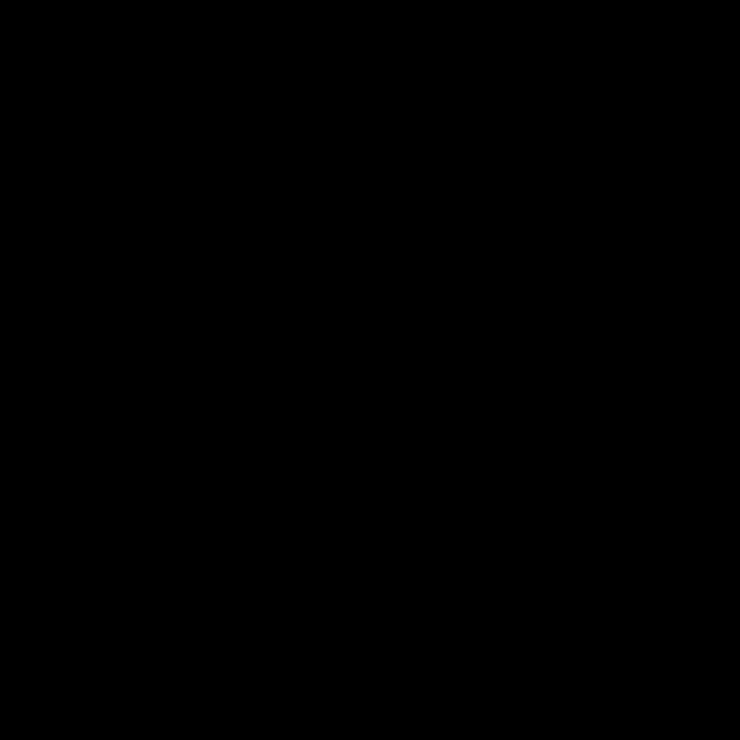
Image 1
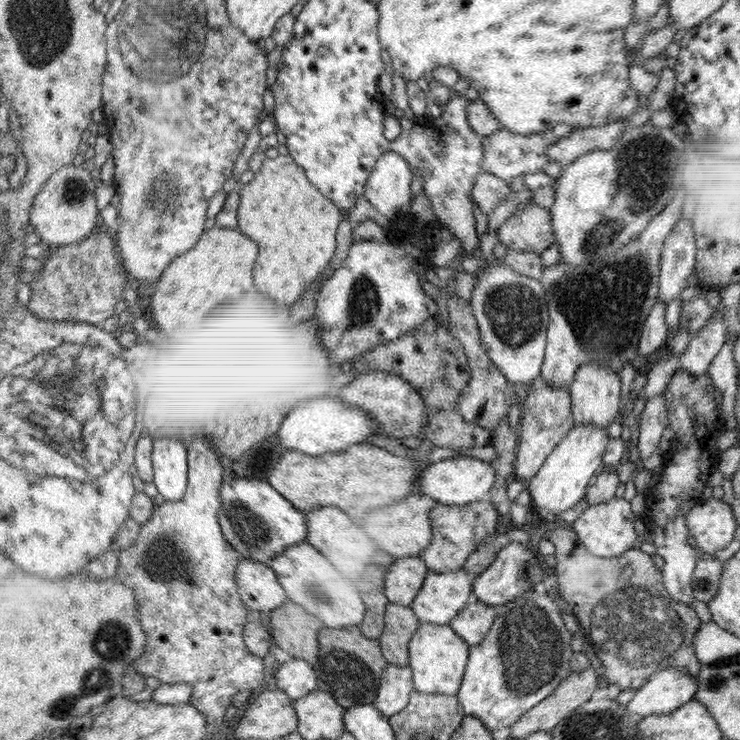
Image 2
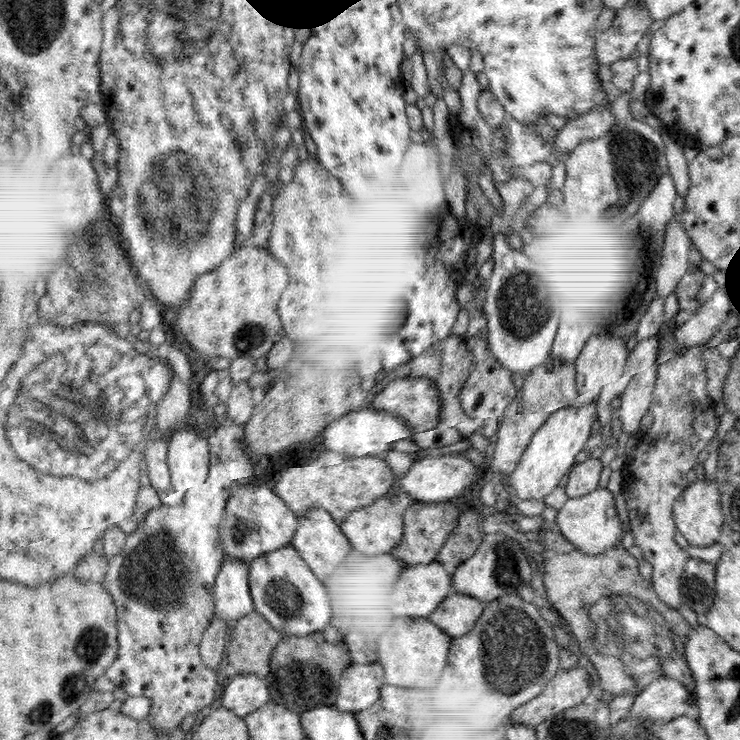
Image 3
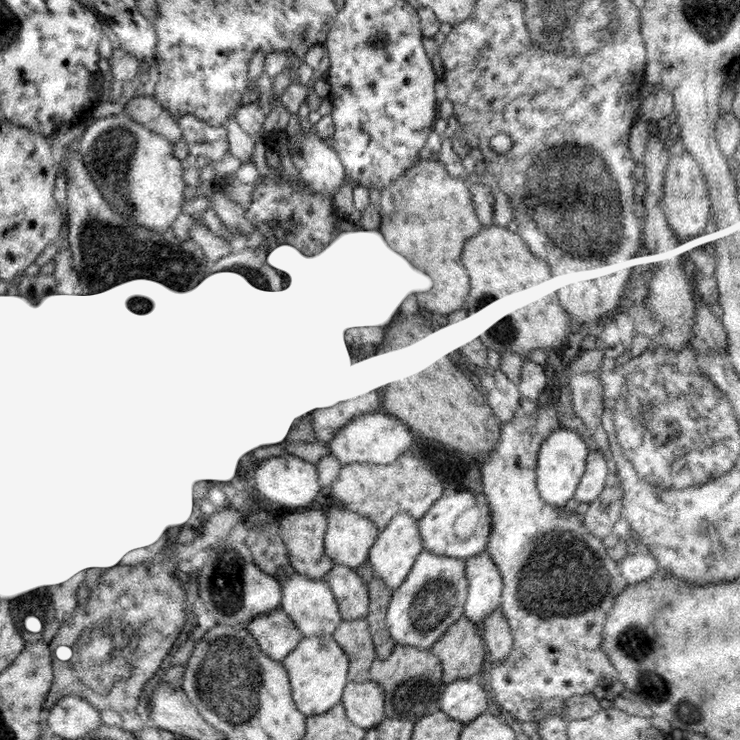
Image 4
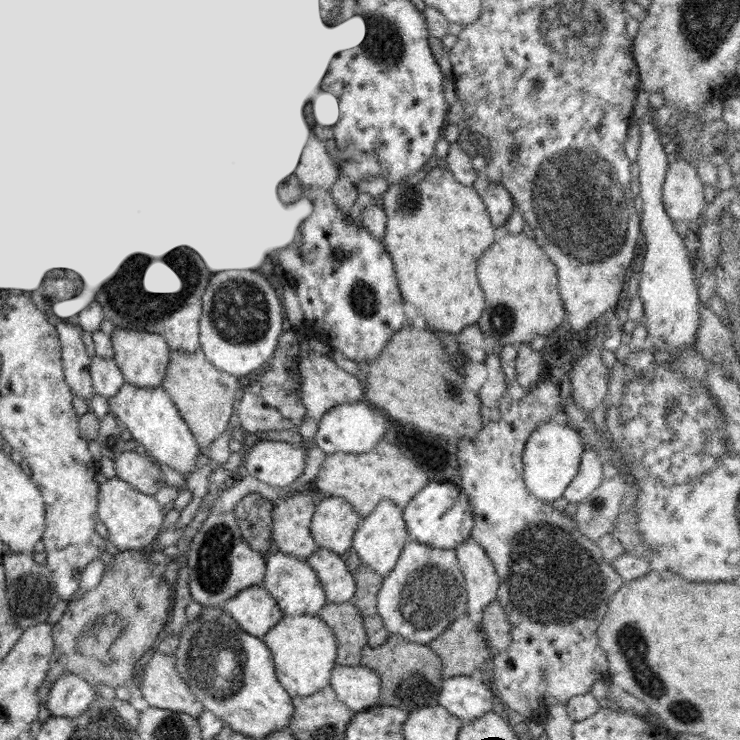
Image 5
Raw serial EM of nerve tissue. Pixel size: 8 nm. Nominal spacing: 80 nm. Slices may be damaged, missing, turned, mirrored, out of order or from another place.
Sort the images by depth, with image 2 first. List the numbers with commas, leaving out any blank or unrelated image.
2, 3, 4, 5

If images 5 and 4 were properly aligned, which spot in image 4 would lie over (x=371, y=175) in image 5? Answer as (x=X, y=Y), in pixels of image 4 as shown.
(x=366, y=167)

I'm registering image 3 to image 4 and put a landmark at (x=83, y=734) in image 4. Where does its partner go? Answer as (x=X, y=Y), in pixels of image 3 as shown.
(x=658, y=710)

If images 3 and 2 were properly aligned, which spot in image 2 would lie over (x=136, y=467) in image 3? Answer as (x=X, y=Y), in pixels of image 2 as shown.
(x=125, y=464)

